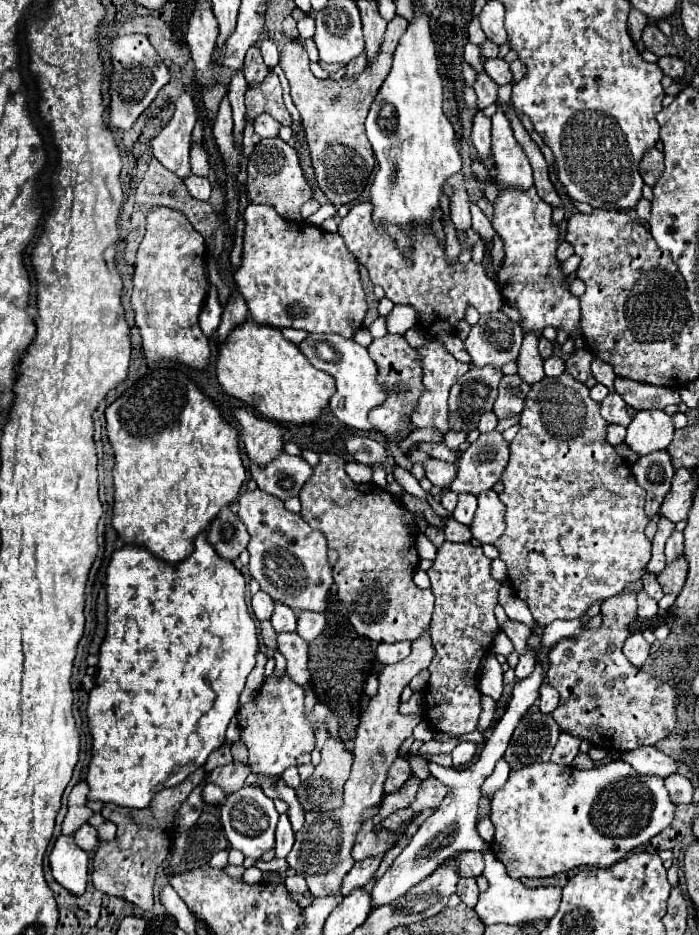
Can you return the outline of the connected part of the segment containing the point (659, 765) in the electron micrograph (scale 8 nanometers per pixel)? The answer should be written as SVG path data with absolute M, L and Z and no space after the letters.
M638 747L634 751L624 751L622 761L630 763L638 773L646 775L668 777L676 773L676 763L656 747Z

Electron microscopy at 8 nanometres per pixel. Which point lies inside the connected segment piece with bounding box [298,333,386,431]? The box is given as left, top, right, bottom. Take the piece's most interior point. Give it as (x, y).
(357, 392)

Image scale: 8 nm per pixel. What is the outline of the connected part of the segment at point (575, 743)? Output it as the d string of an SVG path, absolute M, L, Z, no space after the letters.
M562 731L558 743L556 743L554 751L552 751L552 761L560 763L560 765L570 765L572 759L576 757L576 753L578 753L580 743L582 743L582 739L578 739L578 737Z

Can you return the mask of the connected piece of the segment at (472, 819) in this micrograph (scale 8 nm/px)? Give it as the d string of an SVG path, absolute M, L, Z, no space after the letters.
M538 661L534 671L530 673L530 677L526 679L520 679L516 685L514 685L514 691L512 691L512 697L510 697L510 703L508 703L508 709L506 713L502 715L502 719L492 727L492 733L490 737L486 739L480 755L476 757L476 761L472 761L470 767L464 767L464 769L452 769L452 767L442 767L438 763L432 763L430 761L430 773L440 781L444 783L446 787L450 787L448 795L444 797L444 801L440 803L438 811L428 817L420 829L416 831L416 835L410 839L408 847L394 859L394 863L390 865L390 869L378 879L378 883L374 885L372 889L372 905L378 907L378 905L384 905L384 903L394 903L398 897L402 897L410 887L414 887L416 883L420 883L424 877L428 877L438 865L442 865L444 859L452 857L454 853L458 851L464 851L464 849L472 849L472 851L480 851L483 853L486 851L487 846L480 837L478 829L476 829L476 819L478 819L478 801L480 801L480 785L484 783L484 779L494 771L496 763L504 757L504 751L508 747L508 741L512 737L512 731L514 727L520 723L520 719L526 715L526 711L534 705L534 701L538 699L538 689L542 685L542 679L544 679L544 669L542 669L542 663Z

